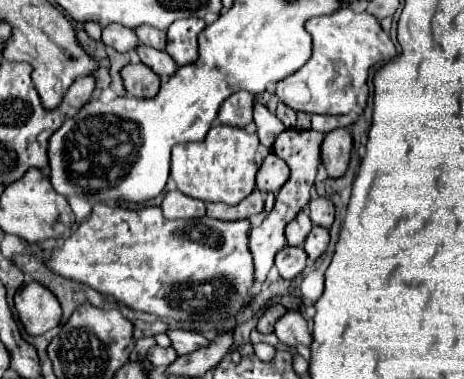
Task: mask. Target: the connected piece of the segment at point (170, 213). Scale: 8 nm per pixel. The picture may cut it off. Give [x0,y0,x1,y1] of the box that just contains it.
[162,190,206,220]

